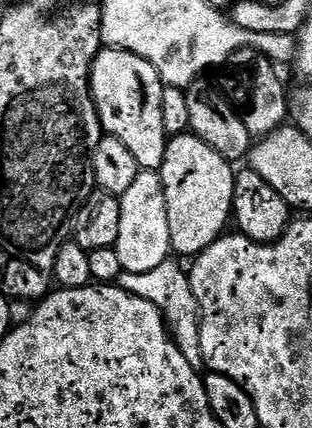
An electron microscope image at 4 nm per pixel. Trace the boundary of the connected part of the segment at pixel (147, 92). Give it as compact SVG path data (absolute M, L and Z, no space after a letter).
M103 48L90 72L90 94L94 97L103 134L120 139L120 143L132 151L142 171L161 170L164 163L168 136L164 127L164 111L161 110L163 88L152 63L123 49Z

